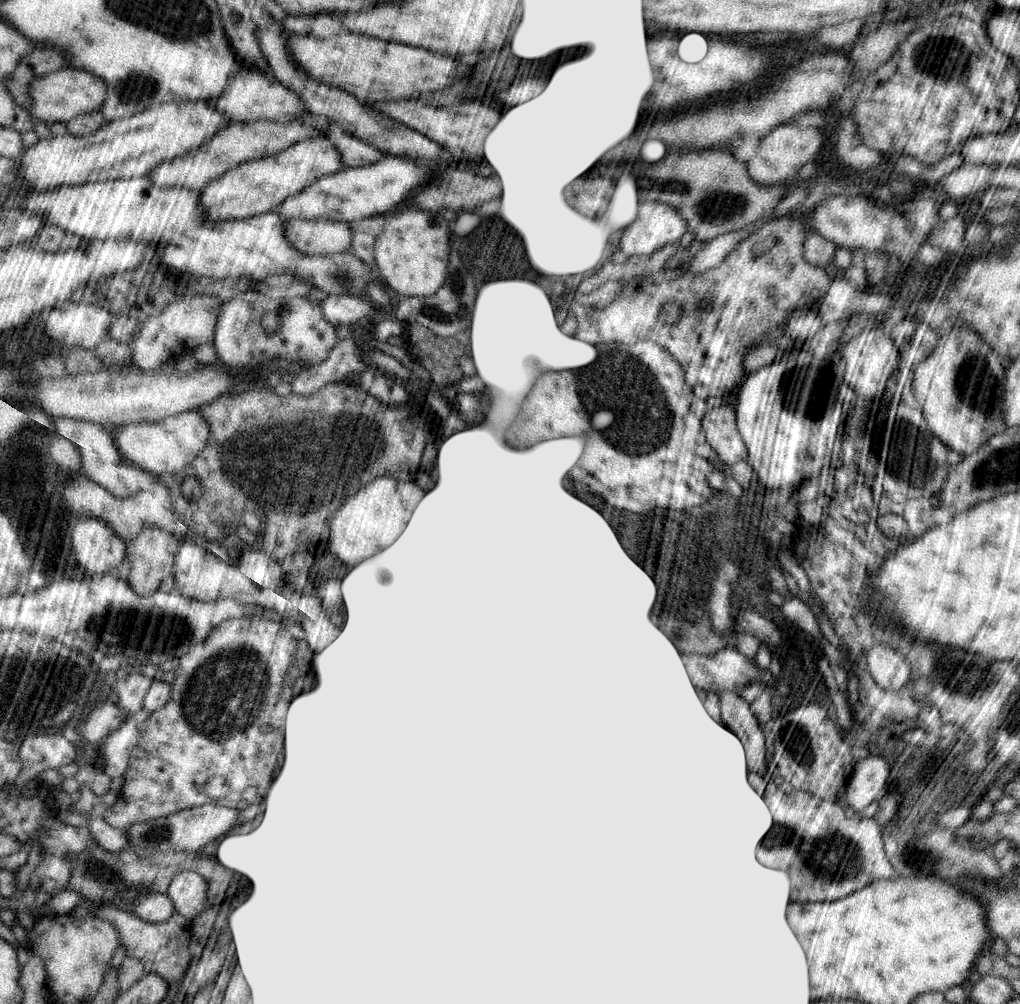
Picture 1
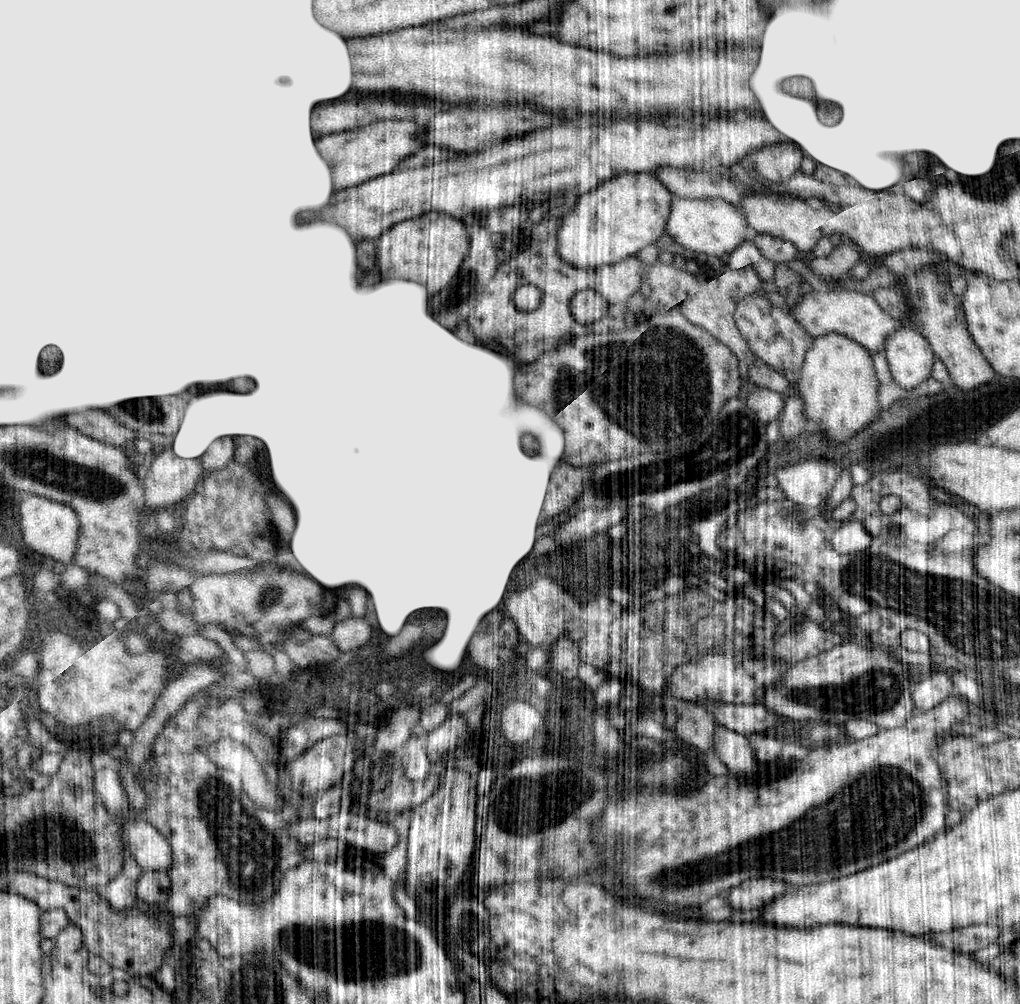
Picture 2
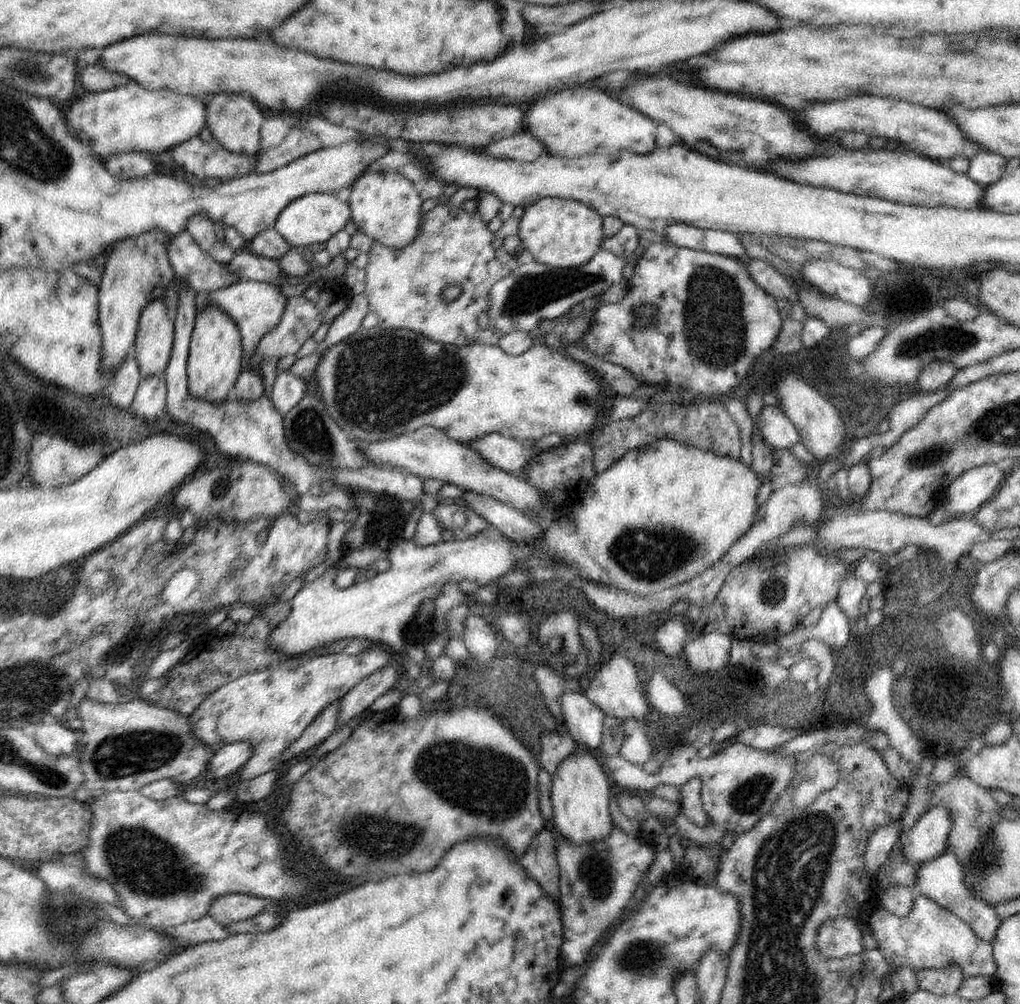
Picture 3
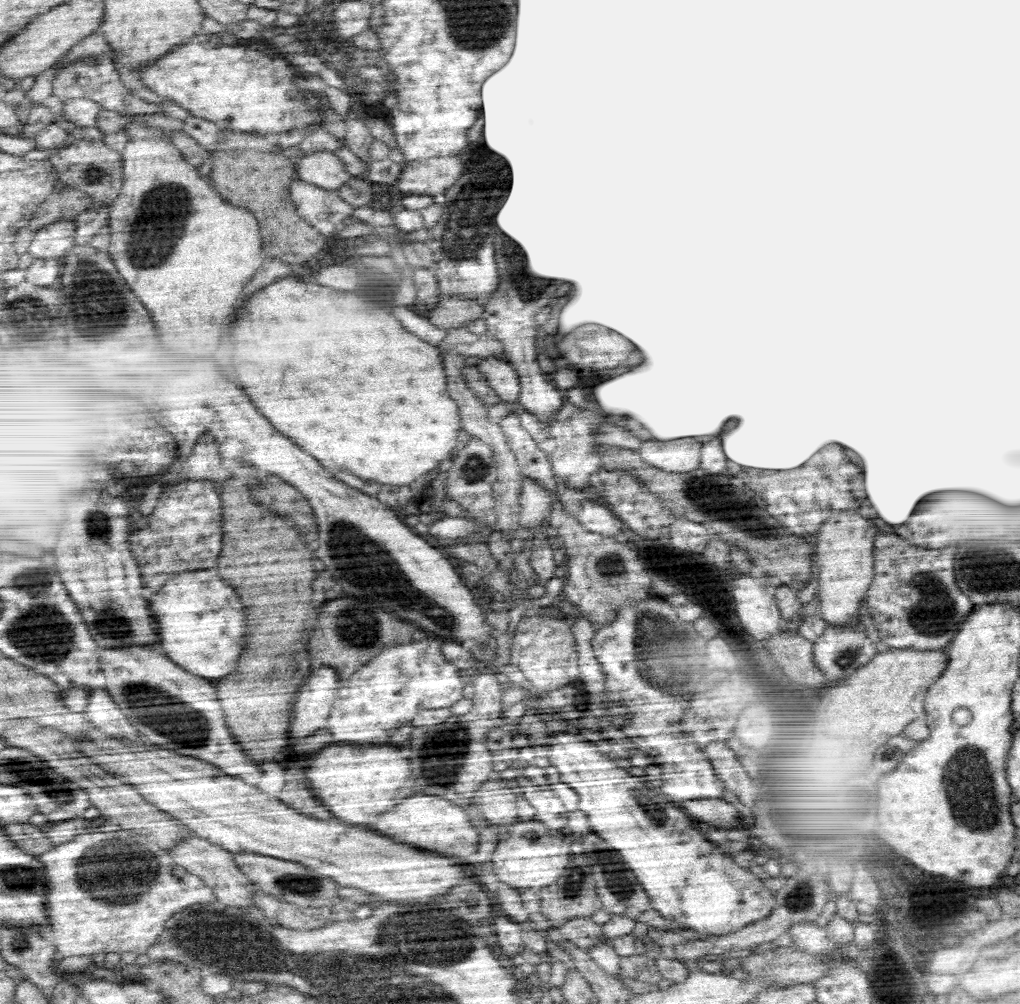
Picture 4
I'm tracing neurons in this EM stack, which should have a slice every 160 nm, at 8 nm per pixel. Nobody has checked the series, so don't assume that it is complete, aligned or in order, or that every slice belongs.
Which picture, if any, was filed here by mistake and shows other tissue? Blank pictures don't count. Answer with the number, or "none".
4

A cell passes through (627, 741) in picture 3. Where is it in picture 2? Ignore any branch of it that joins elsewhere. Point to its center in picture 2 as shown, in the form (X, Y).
(417, 766)

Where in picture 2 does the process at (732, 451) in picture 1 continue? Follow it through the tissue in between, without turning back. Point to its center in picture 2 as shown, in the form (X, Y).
(766, 405)

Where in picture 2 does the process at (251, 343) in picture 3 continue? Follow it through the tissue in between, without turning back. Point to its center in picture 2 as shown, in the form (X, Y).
(861, 318)

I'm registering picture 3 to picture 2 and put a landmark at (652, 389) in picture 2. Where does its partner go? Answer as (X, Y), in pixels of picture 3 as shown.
(380, 384)

